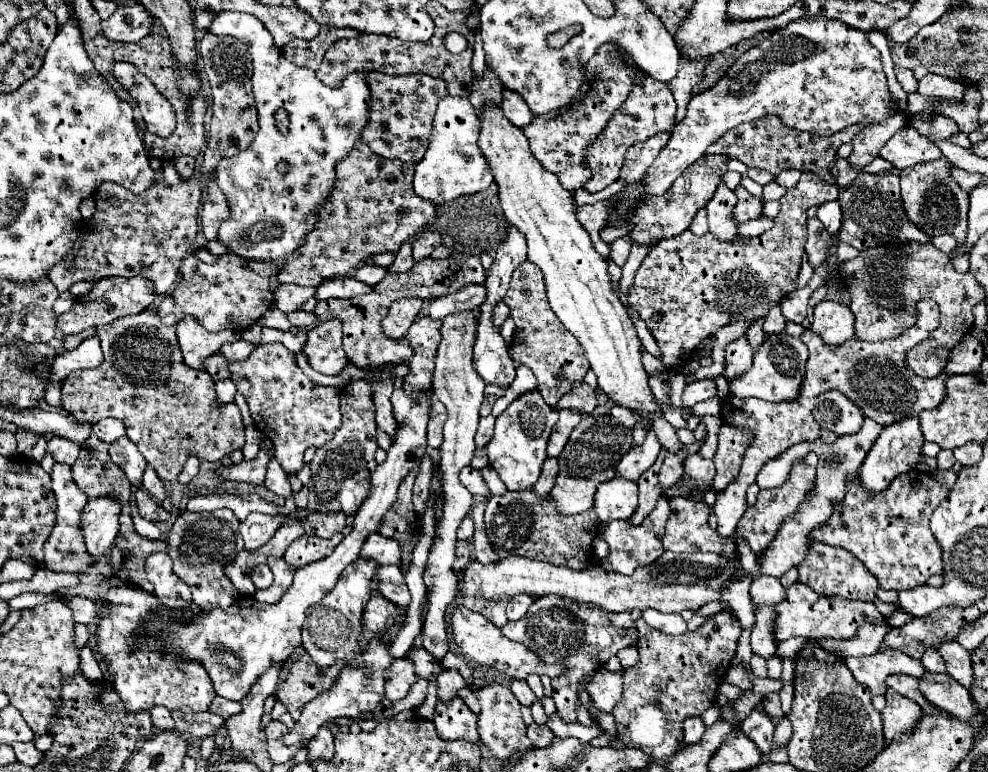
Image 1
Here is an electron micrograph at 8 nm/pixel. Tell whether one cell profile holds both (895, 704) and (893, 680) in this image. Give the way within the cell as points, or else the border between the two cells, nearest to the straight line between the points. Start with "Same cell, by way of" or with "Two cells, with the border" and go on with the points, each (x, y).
Two cells, with the border (887, 688), (891, 688), (891, 690), (897, 691), (900, 695), (904, 695), (904, 697), (907, 697), (908, 699), (915, 701), (922, 708), (923, 713)

